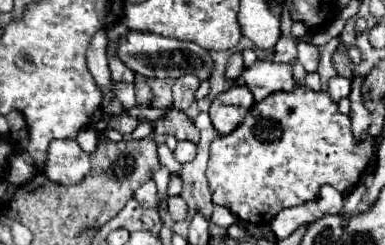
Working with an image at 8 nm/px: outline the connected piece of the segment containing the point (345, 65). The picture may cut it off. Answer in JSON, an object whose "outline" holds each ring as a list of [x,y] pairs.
{"outline":[[[339,44],[339,48],[337,48],[337,52],[333,54],[333,66],[335,66],[335,70],[339,72],[339,76],[343,76],[343,78],[351,78],[351,68],[353,68],[353,64],[351,64],[351,60],[349,60],[349,56],[347,56],[347,46],[345,44]]]}

